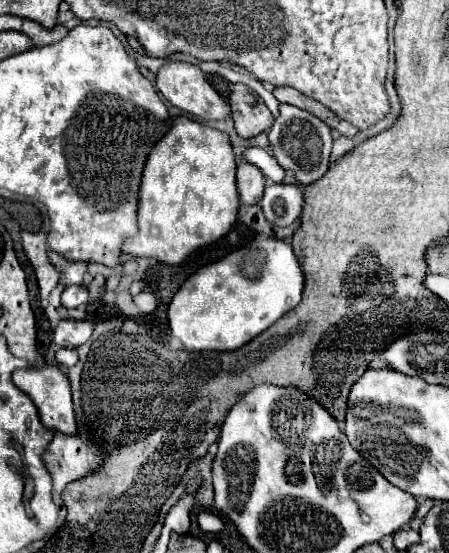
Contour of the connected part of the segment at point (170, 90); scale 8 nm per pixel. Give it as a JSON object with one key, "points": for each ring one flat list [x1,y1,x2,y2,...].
{"points":[[168,62,168,64,164,64,158,70,156,86,168,102,172,102,174,106,178,106,180,110,184,110,188,114,198,116,200,120,210,120,210,118,212,120,224,120,224,118,230,116,230,108,228,108,224,97,210,86,202,70,194,64,186,64,186,62]]}

